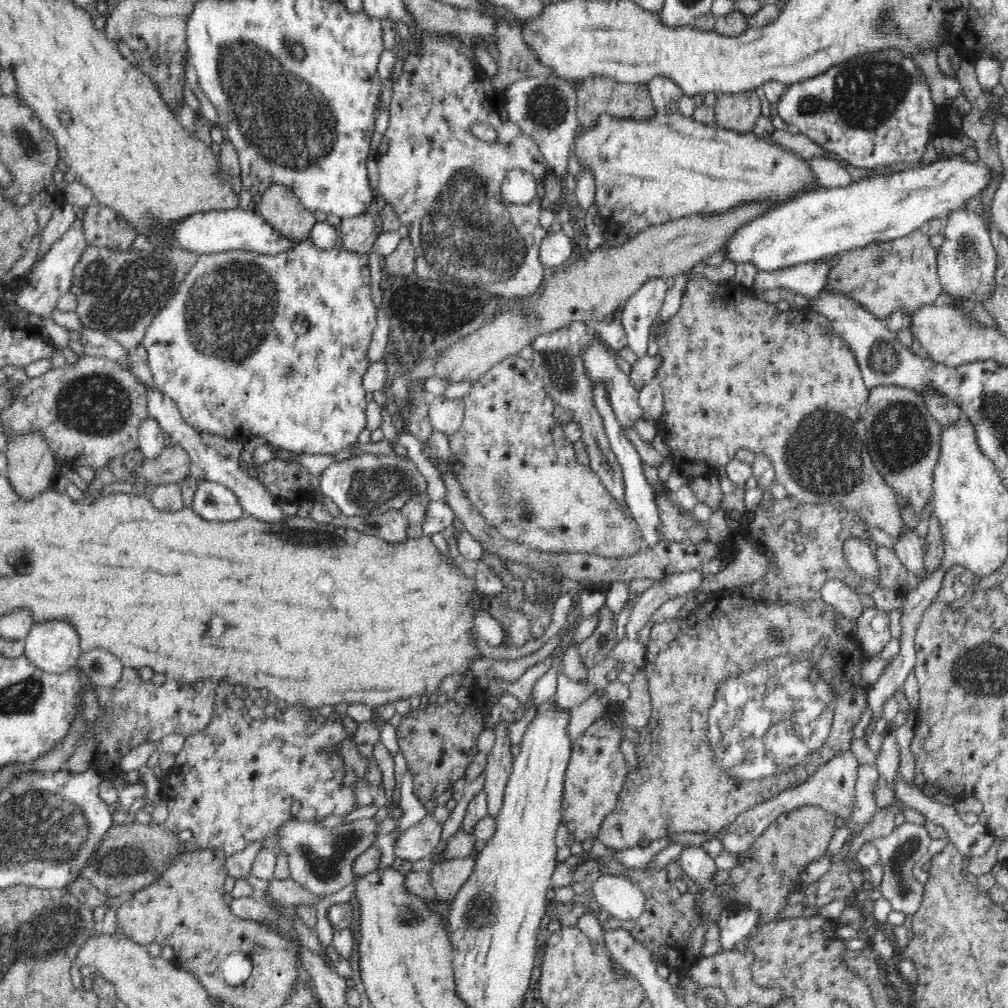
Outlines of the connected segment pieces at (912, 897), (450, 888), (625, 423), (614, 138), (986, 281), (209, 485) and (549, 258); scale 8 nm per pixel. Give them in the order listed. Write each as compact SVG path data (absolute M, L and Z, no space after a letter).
M904 822L901 826L895 826L887 836L872 840L872 846L878 849L880 860L884 869L884 877L881 883L882 896L892 905L893 910L913 915L922 907L924 885L917 880L914 871L916 863L928 851L932 838L925 826Z
M475 855L470 858L446 859L440 863L431 862L430 858L418 860L412 865L414 872L430 874L431 884L436 899L451 900L467 882L475 868Z
M596 336L583 355L584 369L593 387L603 384L616 419L626 429L633 428L643 418L639 392L628 374L624 374L616 362L614 353L600 337Z
M657 111L648 120L618 120L609 114L600 114L590 130L583 130L583 126L579 125L576 134L573 151L580 166L594 173L594 204L609 236L615 231L624 230L628 237L633 237L652 225L694 213L709 217L725 213L742 203L782 204L796 193L804 194L820 188L818 178L810 171L806 158L784 151L770 138L757 138L752 131L737 134L716 125L702 124L692 117L684 117L681 112Z
M972 208L954 210L944 222L944 241L935 263L938 267L939 284L944 292L953 296L953 306L962 309L958 302L961 298L975 300L983 306L996 284L996 251L990 241L988 228L982 217Z
M205 479L199 480L192 504L194 511L208 521L231 521L246 515L234 492Z
M562 231L547 234L539 247L538 262L542 267L567 264L577 252L577 248L572 246L571 238Z

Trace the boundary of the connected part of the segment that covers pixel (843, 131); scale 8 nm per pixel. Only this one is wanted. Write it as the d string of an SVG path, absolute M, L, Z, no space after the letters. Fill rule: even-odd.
M884 48L884 50L880 50L880 52L870 52L870 54L856 56L856 58L848 60L848 62L842 62L842 64L832 66L830 70L826 70L826 72L814 76L814 78L804 79L802 82L796 82L786 86L783 95L777 100L777 114L782 118L784 123L786 122L787 124L798 126L799 130L806 135L806 137L810 137L816 145L820 145L820 147L826 149L826 151L839 154L850 164L860 168L878 168L892 164L893 162L911 163L920 161L930 137L933 137L940 131L946 131L952 137L963 134L961 129L952 127L951 124L947 124L946 109L944 109L944 107L936 107L932 101L932 97L930 97L930 93L930 87L928 87L928 84L925 81L924 74L918 66L914 64L912 57L905 56L902 51L899 51L896 48Z

